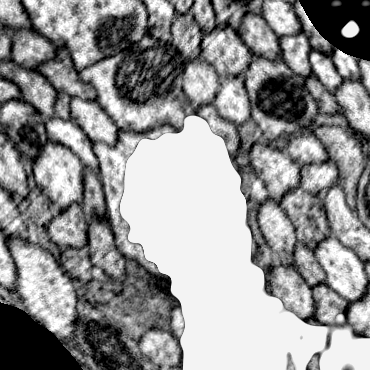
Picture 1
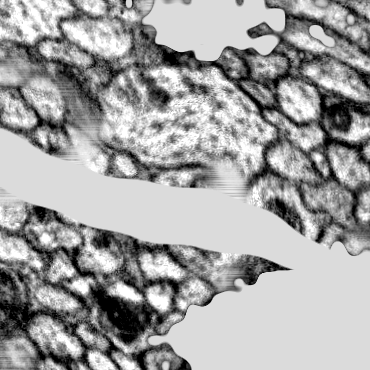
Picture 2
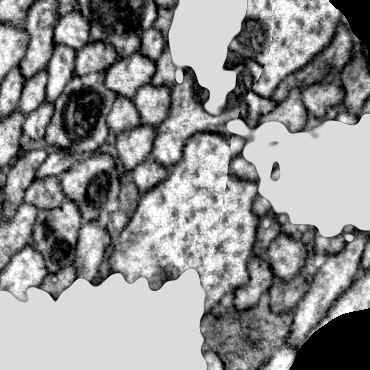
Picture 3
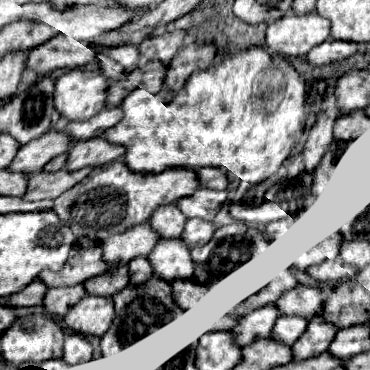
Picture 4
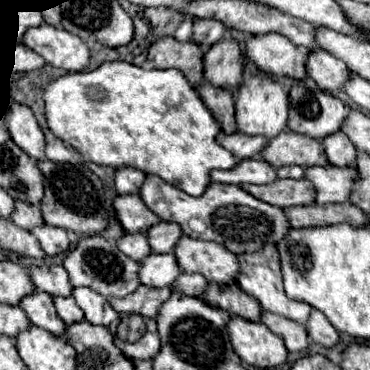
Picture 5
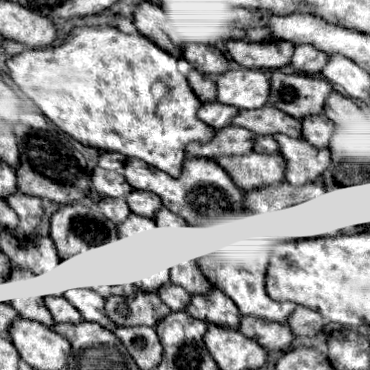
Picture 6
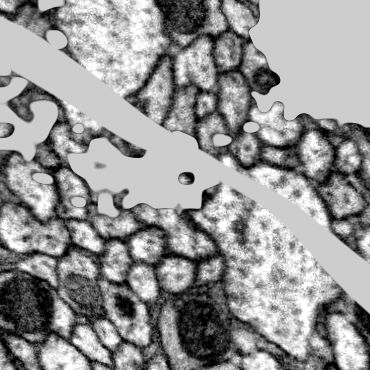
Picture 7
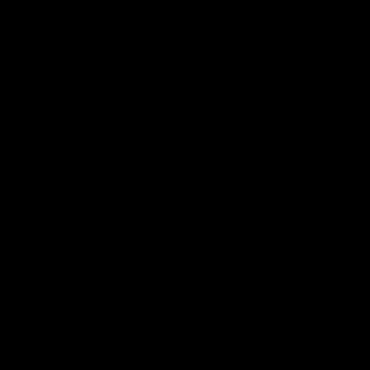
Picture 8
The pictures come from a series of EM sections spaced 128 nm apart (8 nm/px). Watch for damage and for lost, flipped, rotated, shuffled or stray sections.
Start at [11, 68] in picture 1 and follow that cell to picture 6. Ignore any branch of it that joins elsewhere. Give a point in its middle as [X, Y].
[268, 121]

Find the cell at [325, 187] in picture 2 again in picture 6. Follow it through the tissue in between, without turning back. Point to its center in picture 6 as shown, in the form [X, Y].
[250, 170]

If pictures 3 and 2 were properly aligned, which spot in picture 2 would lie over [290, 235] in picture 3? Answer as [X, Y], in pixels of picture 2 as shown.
[267, 74]

